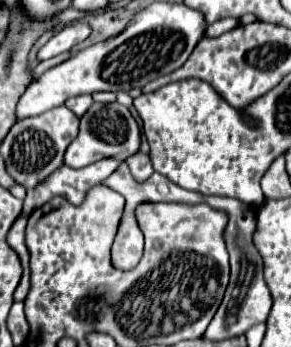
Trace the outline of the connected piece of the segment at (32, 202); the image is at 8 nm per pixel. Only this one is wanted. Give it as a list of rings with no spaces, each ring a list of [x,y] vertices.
[[[116,159],[96,161],[96,163],[92,163],[84,169],[76,169],[76,171],[62,165],[44,183],[40,183],[34,189],[28,189],[22,213],[28,217],[34,209],[42,207],[44,203],[48,203],[56,195],[62,195],[62,197],[70,199],[70,203],[80,205],[86,197],[86,191],[90,187],[98,185],[100,181],[104,181],[112,171],[116,171],[118,165],[120,165],[120,161],[116,161]]]

